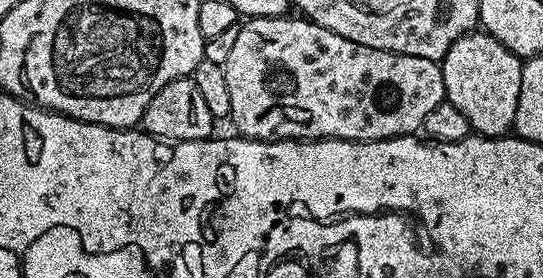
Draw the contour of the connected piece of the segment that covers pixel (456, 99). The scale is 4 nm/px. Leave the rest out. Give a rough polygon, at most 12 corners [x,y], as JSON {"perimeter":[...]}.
{"perimeter":[[485,31],[440,64],[446,100],[483,137],[513,130],[523,58]]}

